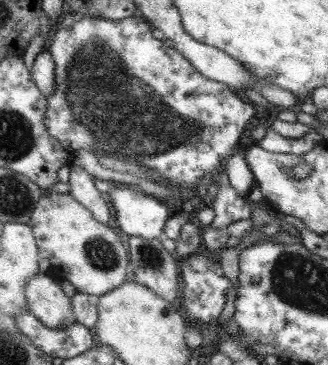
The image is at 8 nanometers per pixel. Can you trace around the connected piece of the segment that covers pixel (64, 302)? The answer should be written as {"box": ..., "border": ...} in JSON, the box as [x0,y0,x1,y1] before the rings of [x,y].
{"box":[24,273,75,329],"border":[[[45,273],[31,277],[24,289],[27,307],[35,318],[50,329],[65,329],[75,323],[72,300],[57,284],[57,280]]]}

